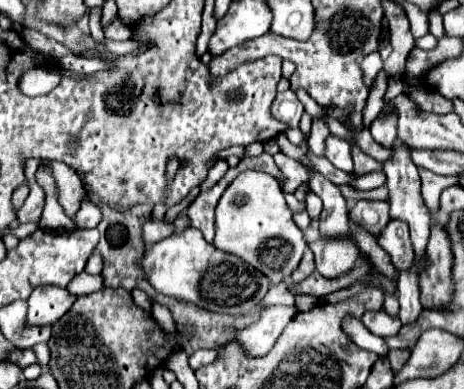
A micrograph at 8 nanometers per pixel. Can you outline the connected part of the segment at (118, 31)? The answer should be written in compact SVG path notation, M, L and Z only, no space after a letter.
M115 17L109 25L105 25L103 33L107 39L129 39L131 37L131 29L127 25L123 25L119 21L119 17Z

